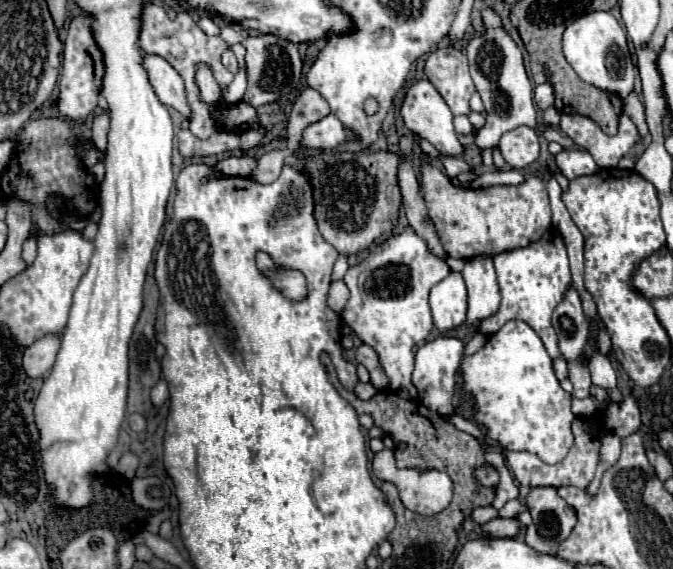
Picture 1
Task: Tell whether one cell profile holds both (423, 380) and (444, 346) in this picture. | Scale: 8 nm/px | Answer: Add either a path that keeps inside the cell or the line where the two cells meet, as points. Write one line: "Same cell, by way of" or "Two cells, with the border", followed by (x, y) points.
Same cell, by way of (425, 380)

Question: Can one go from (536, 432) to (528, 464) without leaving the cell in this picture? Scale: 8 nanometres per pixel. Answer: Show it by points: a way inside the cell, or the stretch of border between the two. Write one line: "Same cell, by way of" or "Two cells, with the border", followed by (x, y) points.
Two cells, with the border (504, 448), (517, 452), (527, 451), (528, 453), (533, 453), (534, 455), (537, 455), (542, 461), (544, 461), (544, 463), (557, 463)

